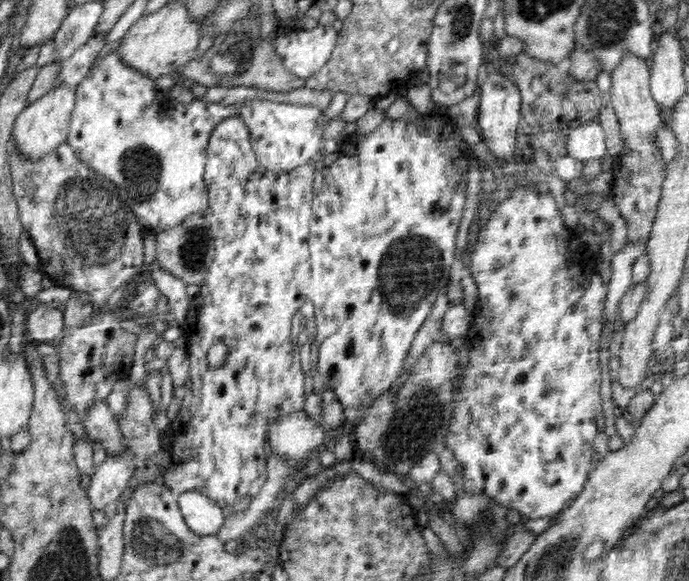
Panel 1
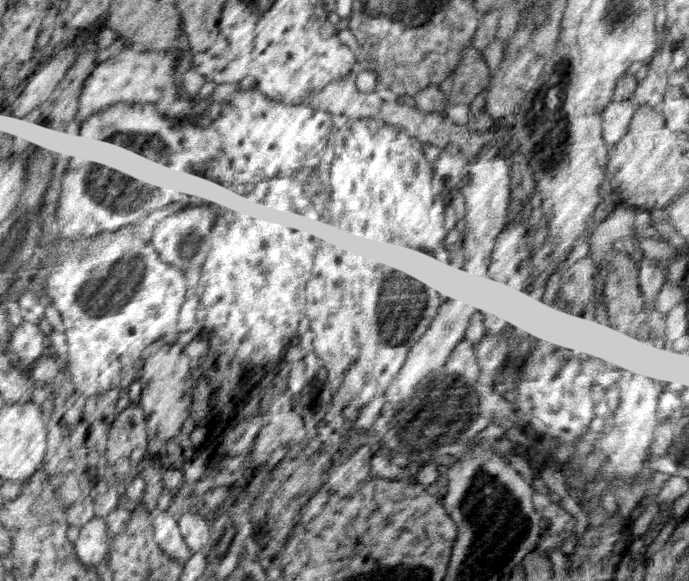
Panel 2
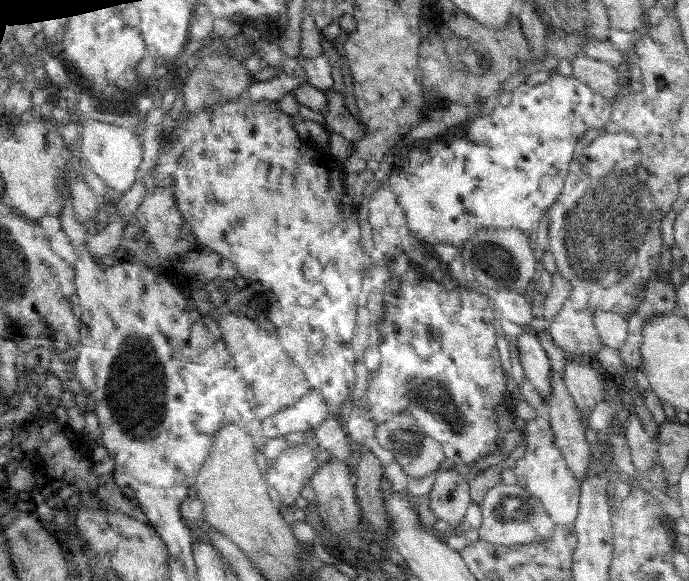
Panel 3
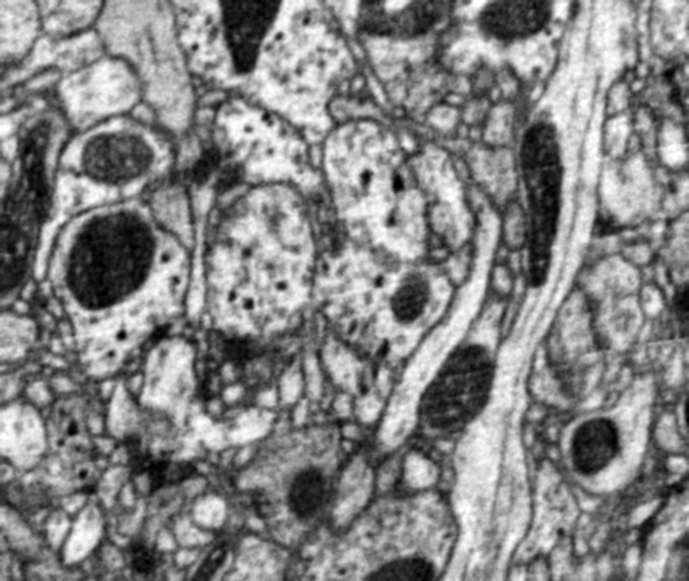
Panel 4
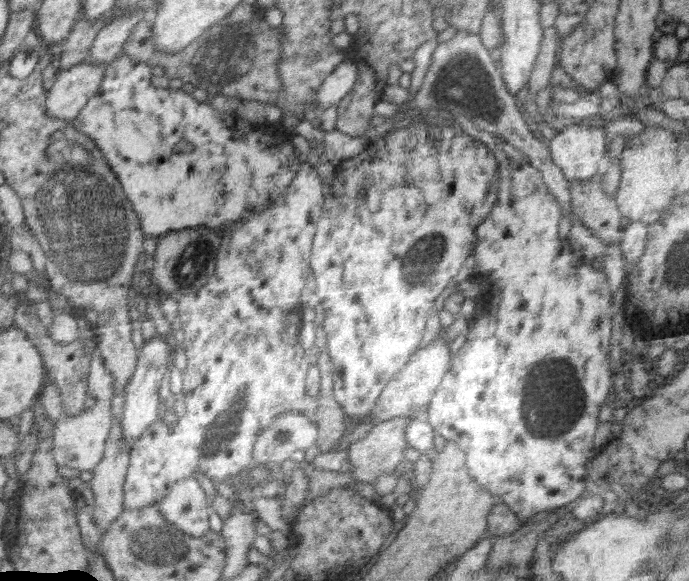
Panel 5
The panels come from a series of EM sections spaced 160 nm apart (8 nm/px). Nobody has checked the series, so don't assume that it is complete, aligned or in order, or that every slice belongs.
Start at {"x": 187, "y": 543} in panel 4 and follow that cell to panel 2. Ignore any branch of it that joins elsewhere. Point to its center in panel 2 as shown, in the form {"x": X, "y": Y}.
{"x": 165, "y": 528}

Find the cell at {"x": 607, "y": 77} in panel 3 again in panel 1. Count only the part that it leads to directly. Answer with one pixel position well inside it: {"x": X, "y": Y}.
{"x": 43, "y": 125}

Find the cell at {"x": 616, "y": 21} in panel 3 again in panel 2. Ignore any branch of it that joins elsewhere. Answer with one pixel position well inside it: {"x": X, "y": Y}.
{"x": 20, "y": 24}

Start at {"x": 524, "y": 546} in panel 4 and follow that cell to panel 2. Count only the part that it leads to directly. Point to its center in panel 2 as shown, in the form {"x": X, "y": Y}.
{"x": 560, "y": 521}

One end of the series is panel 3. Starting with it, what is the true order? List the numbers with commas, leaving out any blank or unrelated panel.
3, 5, 1, 2, 4

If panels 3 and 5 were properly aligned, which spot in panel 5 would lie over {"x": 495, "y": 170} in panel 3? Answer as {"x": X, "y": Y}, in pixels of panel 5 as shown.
{"x": 193, "y": 170}

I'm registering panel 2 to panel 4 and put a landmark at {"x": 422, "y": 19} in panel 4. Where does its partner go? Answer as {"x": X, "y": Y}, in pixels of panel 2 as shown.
{"x": 420, "y": 8}

